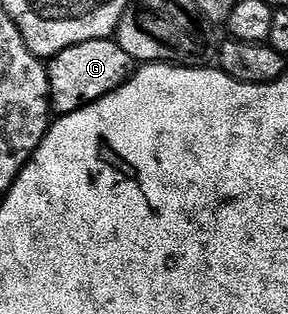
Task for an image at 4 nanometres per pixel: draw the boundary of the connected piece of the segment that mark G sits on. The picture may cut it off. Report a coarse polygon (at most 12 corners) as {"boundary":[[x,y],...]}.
{"boundary":[[105,38],[50,59],[52,115],[127,83],[132,63]]}

